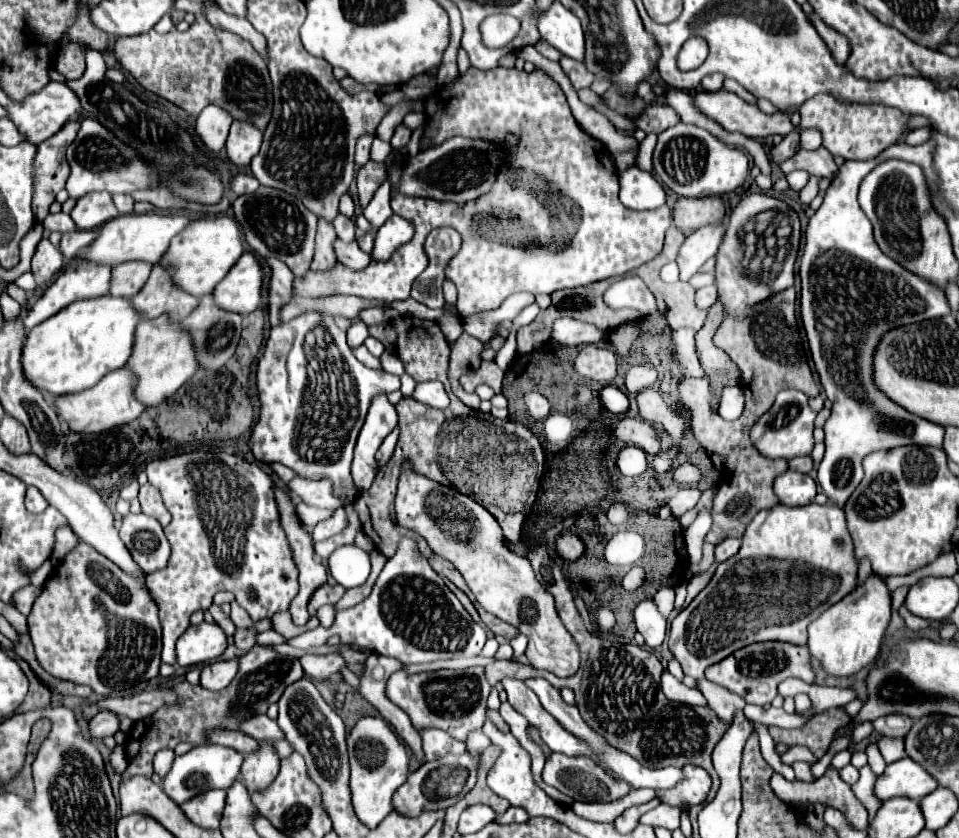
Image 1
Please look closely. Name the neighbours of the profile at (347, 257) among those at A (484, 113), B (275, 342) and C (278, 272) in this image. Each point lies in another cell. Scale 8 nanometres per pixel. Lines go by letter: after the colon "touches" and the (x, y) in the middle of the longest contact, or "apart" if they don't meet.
A: touches (354, 270)
B: apart
C: apart

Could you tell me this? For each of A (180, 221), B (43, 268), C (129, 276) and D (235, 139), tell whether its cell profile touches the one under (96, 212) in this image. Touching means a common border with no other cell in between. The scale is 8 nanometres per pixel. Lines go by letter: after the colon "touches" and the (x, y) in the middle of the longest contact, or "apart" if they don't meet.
A: touches (108, 221)
B: apart
C: apart
D: apart

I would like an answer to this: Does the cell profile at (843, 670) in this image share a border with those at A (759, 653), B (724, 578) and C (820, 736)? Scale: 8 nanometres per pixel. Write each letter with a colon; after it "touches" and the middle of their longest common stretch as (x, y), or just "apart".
A: touches (808, 651)
B: touches (825, 610)
C: apart

